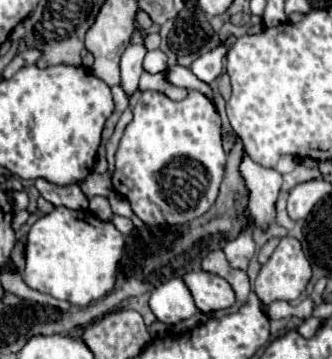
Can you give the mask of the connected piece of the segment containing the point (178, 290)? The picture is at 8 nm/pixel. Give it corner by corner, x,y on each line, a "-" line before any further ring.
171,278
151,294
151,310
157,316
157,320
165,324
177,324
187,318
191,318
197,310
191,292
187,290
185,282
181,278

